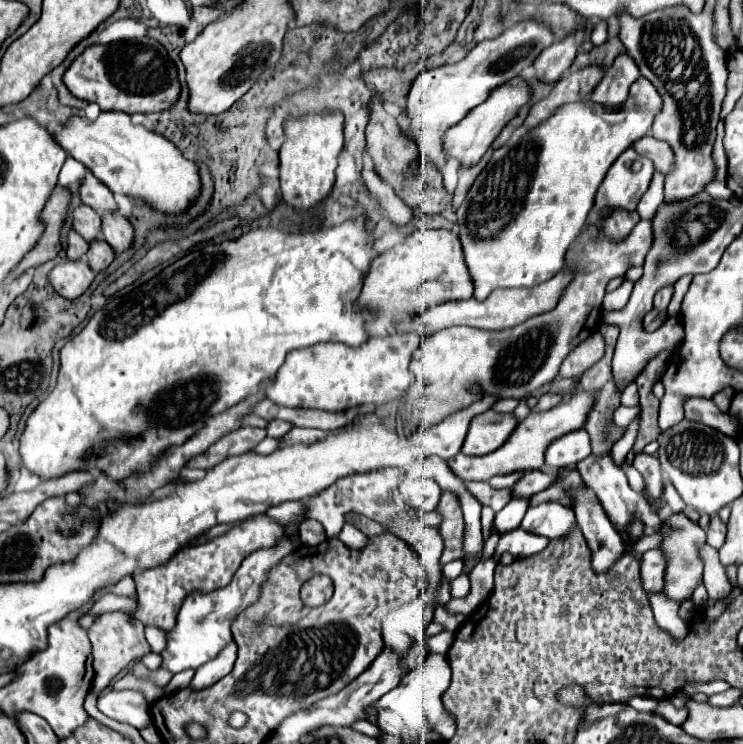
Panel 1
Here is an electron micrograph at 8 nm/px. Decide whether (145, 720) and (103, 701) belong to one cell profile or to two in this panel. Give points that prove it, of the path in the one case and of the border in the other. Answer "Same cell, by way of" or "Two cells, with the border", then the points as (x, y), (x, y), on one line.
Same cell, by way of (144, 719)

